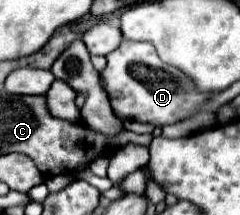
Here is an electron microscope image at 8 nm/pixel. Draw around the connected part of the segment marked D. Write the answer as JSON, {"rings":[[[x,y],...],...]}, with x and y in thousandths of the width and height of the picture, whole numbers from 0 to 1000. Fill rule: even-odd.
{"rings":[[[513,186],[488,233],[446,251],[446,307],[421,335],[421,372],[463,465],[463,502],[504,558],[538,549],[563,567],[638,577],[646,595],[738,577],[788,549],[879,456],[879,428],[821,419],[771,335],[688,298],[654,260],[629,195]]]}

